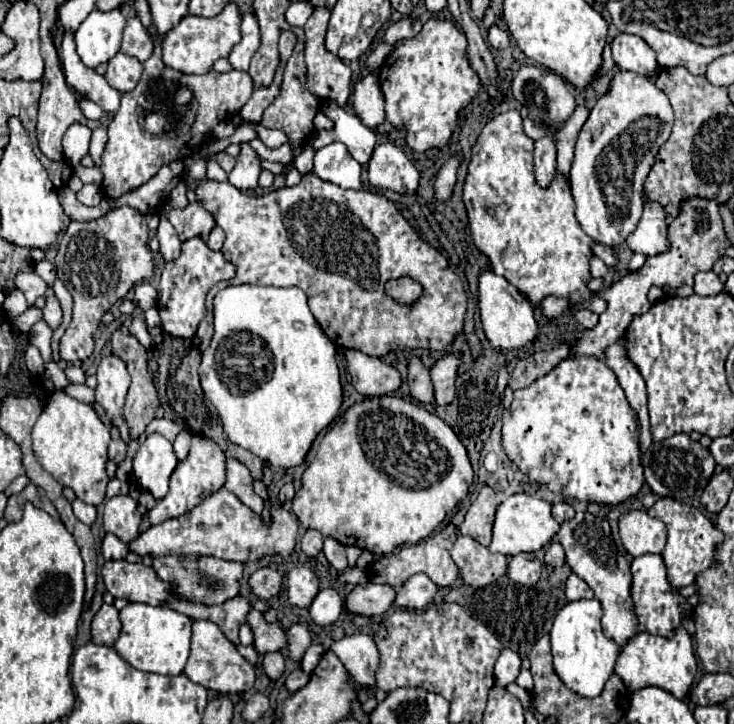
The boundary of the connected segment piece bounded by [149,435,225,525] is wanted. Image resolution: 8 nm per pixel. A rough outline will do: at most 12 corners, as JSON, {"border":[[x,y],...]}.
{"border":[[195,435],[151,525],[189,513],[225,483],[225,455]]}

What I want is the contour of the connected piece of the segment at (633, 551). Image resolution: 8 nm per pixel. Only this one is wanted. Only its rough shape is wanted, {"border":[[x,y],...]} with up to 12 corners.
{"border":[[647,511],[619,519],[631,557],[663,553],[667,527]]}

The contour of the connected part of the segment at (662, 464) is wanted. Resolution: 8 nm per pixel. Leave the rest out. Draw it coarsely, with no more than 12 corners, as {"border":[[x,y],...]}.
{"border":[[679,433],[643,455],[655,495],[691,501],[715,471],[709,449]]}

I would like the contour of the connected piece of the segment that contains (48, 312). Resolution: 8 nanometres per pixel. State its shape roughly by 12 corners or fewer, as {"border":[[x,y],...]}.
{"border":[[53,287],[45,291],[43,319],[51,329],[61,323],[61,307]]}

